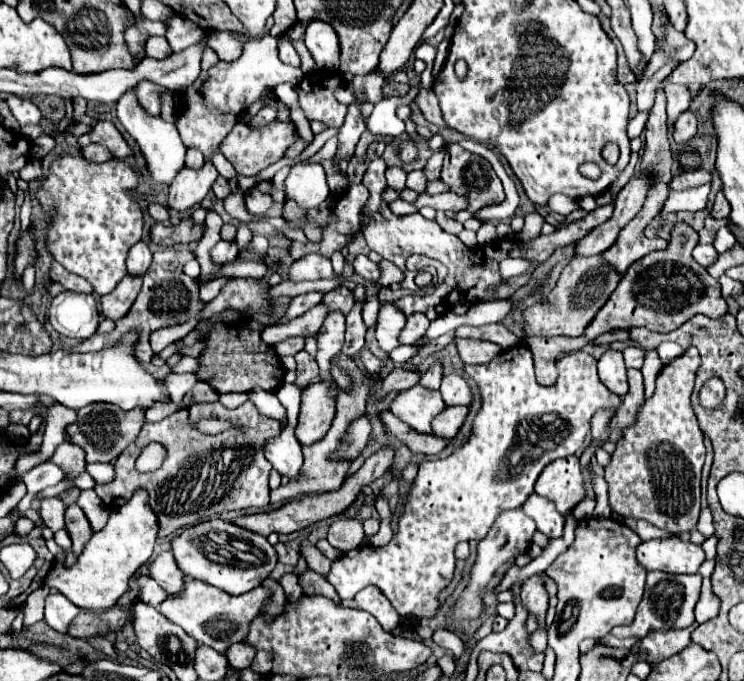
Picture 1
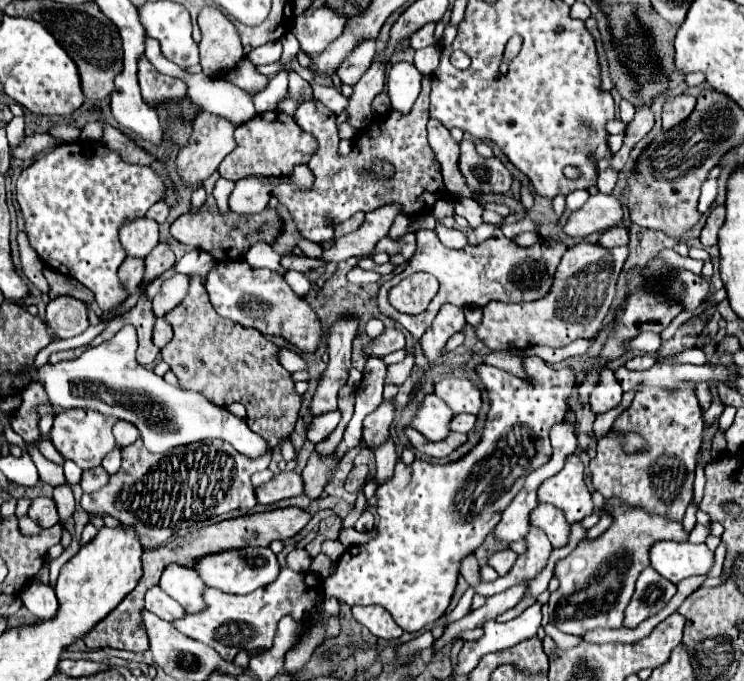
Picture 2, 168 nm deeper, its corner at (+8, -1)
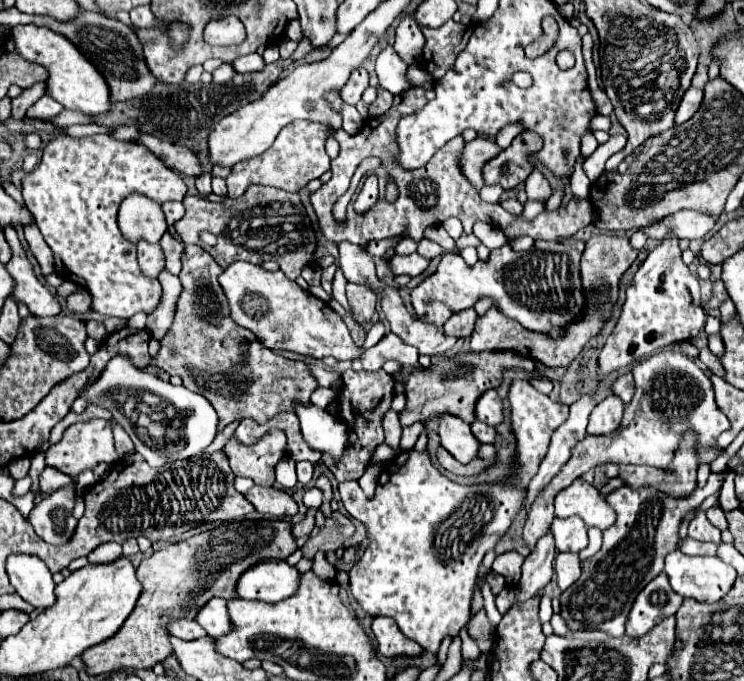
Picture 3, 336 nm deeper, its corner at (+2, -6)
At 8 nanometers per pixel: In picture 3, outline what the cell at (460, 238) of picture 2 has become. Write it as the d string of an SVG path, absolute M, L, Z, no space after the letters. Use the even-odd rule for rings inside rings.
M428 226L426 230L424 230L424 236L428 238L428 240L434 240L434 242L438 242L446 252L452 252L454 250L454 240L448 236L448 232L442 228L442 226Z

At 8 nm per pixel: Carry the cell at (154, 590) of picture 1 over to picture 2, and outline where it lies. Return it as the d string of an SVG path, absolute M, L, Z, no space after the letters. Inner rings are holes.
M150 587L146 591L144 601L146 601L146 609L164 621L174 621L176 617L182 617L186 613L184 609L180 609L180 603L168 597L160 587Z

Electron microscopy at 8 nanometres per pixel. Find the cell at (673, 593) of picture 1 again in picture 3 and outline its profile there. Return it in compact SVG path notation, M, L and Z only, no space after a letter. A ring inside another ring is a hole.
M662 572L658 574L634 600L632 610L626 620L626 634L628 636L644 636L650 632L662 618L668 618L678 612L682 604L682 596L676 594L670 584L668 576Z

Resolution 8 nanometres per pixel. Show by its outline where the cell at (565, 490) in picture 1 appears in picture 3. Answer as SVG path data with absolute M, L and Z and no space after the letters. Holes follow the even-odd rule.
M578 478L572 486L564 488L556 496L556 516L568 518L568 516L580 516L588 526L606 530L614 524L616 512L614 508L602 498L600 490L596 490L592 484Z

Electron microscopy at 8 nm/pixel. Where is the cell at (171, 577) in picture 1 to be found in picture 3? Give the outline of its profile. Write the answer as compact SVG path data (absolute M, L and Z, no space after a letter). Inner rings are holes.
M212 598L200 612L198 612L198 624L210 634L210 636L222 636L232 632L232 622L228 616L226 600Z

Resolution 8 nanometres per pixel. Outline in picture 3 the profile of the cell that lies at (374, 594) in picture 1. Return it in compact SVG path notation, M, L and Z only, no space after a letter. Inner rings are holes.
M384 616L374 618L372 632L374 632L376 640L378 640L378 652L382 656L386 656L386 658L396 658L396 656L414 658L414 656L422 654L422 648L414 640L406 638L398 630L398 626L396 626L396 622L392 618L384 618Z

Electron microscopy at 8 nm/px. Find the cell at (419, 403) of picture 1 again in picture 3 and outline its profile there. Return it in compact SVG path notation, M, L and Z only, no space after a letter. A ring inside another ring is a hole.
M442 416L438 434L440 434L442 446L460 464L470 464L474 458L478 458L480 442L474 438L474 434L472 434L470 426L466 426L466 422L462 422L454 416Z

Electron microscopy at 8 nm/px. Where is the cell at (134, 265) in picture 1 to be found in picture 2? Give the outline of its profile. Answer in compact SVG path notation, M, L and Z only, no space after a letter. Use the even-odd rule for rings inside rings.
M136 219L120 231L120 243L128 257L146 257L158 245L158 223L152 219Z

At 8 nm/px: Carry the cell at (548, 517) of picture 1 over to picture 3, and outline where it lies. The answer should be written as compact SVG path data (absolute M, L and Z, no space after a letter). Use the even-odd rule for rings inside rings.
M578 516L554 518L550 528L560 552L580 552L588 546L588 526Z

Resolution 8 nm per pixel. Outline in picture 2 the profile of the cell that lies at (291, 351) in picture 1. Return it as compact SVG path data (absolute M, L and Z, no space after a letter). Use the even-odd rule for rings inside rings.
M286 347L280 349L280 365L282 365L284 369L288 369L290 373L292 373L292 371L304 371L304 369L306 369L304 359L302 359L296 351L286 349Z

